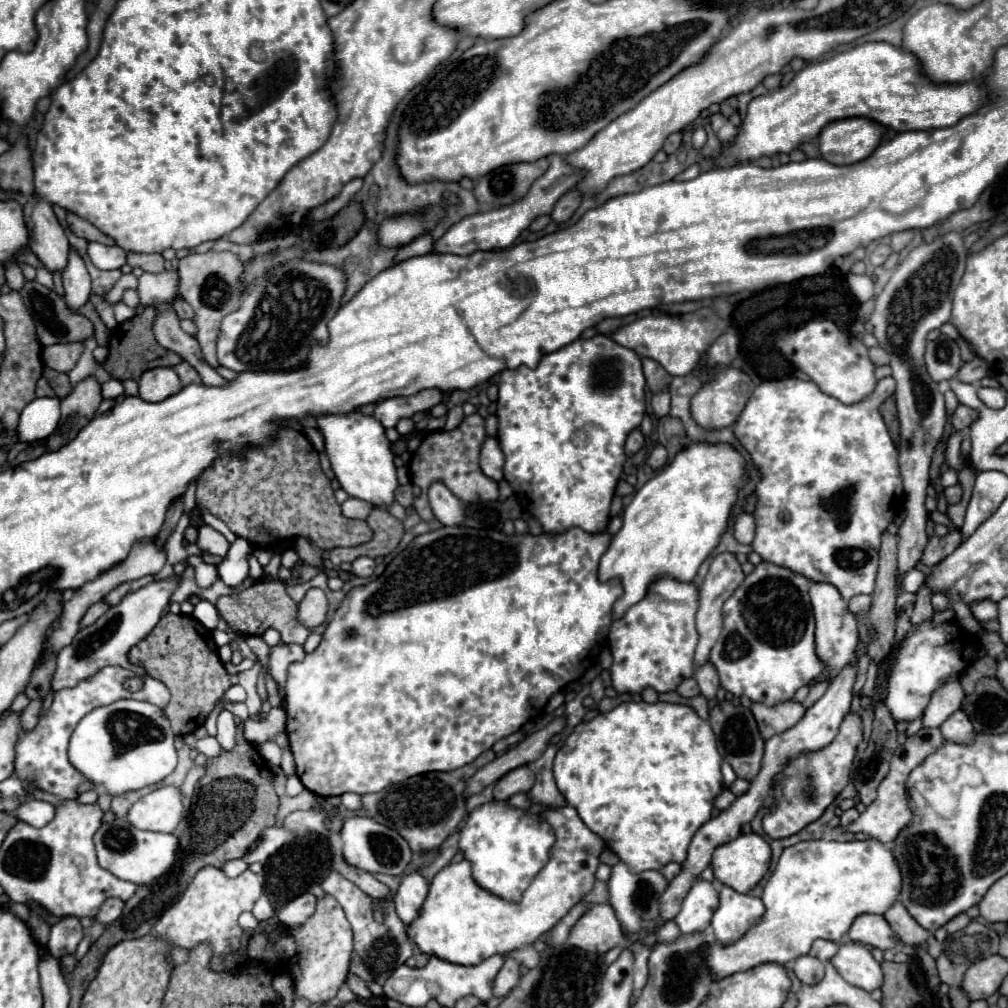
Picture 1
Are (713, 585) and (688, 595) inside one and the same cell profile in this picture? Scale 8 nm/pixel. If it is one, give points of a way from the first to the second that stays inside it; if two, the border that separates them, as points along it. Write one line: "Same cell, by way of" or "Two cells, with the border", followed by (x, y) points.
Two cells, with the border (695, 667), (695, 649), (697, 643), (699, 642), (699, 634), (695, 623), (695, 617), (699, 608), (698, 586)

